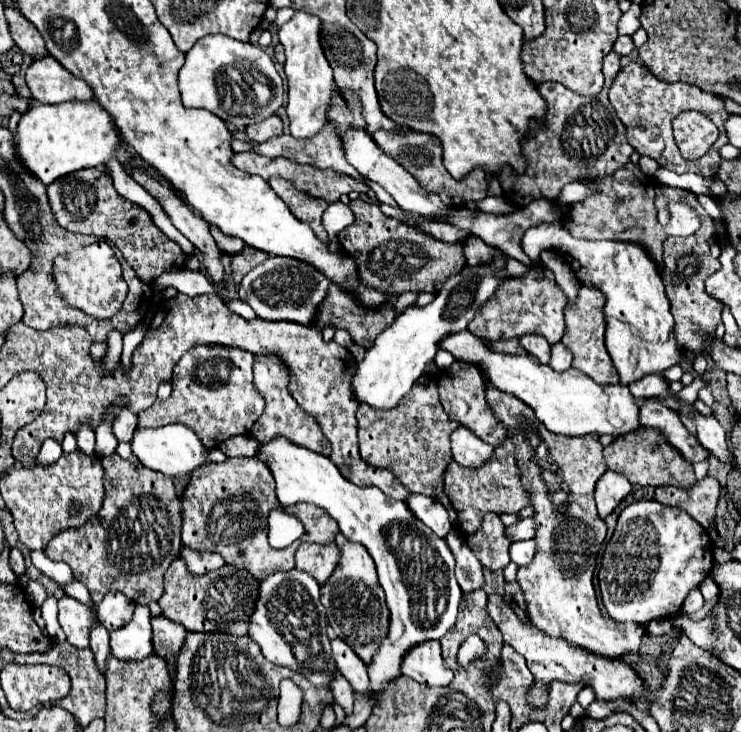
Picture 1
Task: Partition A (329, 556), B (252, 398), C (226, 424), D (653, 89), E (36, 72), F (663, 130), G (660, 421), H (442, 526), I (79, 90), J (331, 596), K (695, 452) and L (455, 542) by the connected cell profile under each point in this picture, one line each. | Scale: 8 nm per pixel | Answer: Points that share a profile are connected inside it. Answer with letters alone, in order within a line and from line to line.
A
B C
D F
E I
G K
H
J
L

